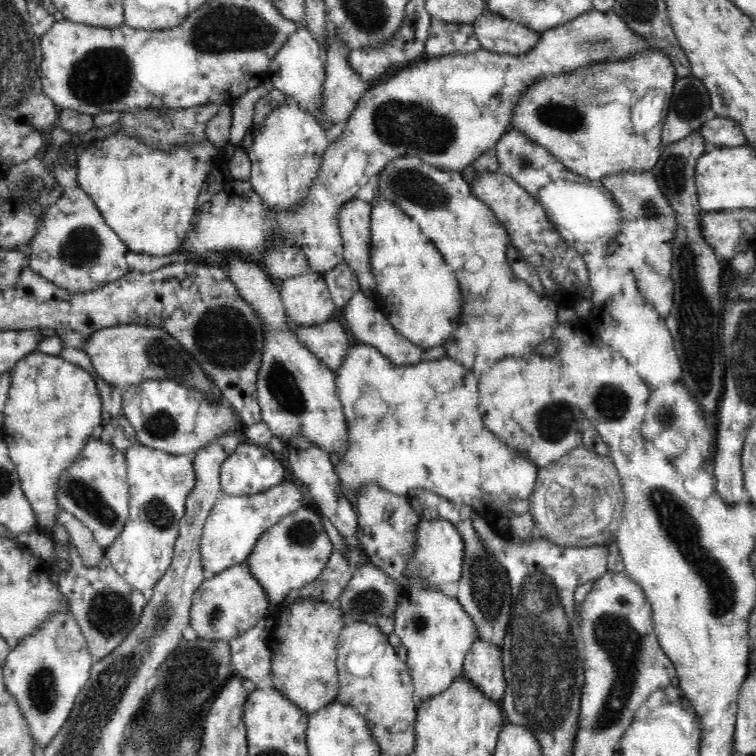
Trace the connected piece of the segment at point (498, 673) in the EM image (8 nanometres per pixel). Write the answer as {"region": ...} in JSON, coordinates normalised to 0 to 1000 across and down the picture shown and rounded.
{"region":[[[631,844],[612,876],[608,893],[626,902],[648,929],[661,929],[669,910],[661,853]]]}

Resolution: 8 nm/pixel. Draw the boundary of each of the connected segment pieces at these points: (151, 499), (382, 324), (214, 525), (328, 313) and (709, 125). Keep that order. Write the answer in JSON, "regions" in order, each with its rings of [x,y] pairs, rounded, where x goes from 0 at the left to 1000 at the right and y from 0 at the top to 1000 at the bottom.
{"regions":[[[[184,586],[165,598],[171,685],[151,720],[139,726],[139,735],[180,780],[200,779],[225,749],[245,664],[259,635],[257,603],[228,602]]],[[[470,369],[468,378],[468,386],[463,399],[460,399],[458,407],[454,407],[456,421],[455,430],[467,450],[499,460],[519,481],[526,484],[549,483],[561,476],[567,478],[571,474],[578,475],[590,471],[590,463],[587,463],[586,456],[560,462],[552,455],[542,452],[538,447],[534,447],[503,409],[496,394],[484,390],[484,388],[472,378]]],[[[380,632],[373,639],[335,655],[304,656],[295,652],[286,661],[269,696],[265,733],[271,765],[278,766],[306,749],[324,743],[353,698],[368,693],[376,683],[406,667],[407,660],[398,646]]],[[[407,360],[368,374],[381,423],[393,431],[421,431],[438,423],[443,402],[426,361]]],[[[947,152],[929,164],[926,173],[931,181],[934,197],[975,194],[988,190],[981,168],[966,155]]]]}

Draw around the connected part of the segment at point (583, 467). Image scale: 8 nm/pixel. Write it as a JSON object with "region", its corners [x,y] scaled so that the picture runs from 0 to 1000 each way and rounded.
{"region":[[[769,589],[726,618],[714,619],[710,628],[712,632],[701,657],[701,679],[706,685],[708,706],[712,712],[745,724],[803,722],[813,717],[827,656],[819,624],[807,602],[790,601]]]}

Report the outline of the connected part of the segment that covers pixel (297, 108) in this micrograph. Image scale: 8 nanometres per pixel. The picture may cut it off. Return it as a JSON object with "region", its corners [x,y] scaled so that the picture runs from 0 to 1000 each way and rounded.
{"region":[[[377,130],[376,138],[356,148],[347,169],[336,180],[329,201],[332,230],[329,242],[356,278],[389,280],[399,265],[410,257],[415,237],[421,234],[431,196],[438,189],[430,172],[403,143],[388,130]]]}

